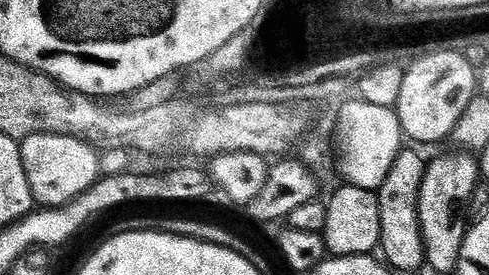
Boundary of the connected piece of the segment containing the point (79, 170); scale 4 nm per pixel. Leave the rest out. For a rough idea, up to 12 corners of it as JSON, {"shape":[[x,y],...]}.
{"shape":[[38,134],[19,142],[36,203],[58,208],[100,181],[96,147]]}

